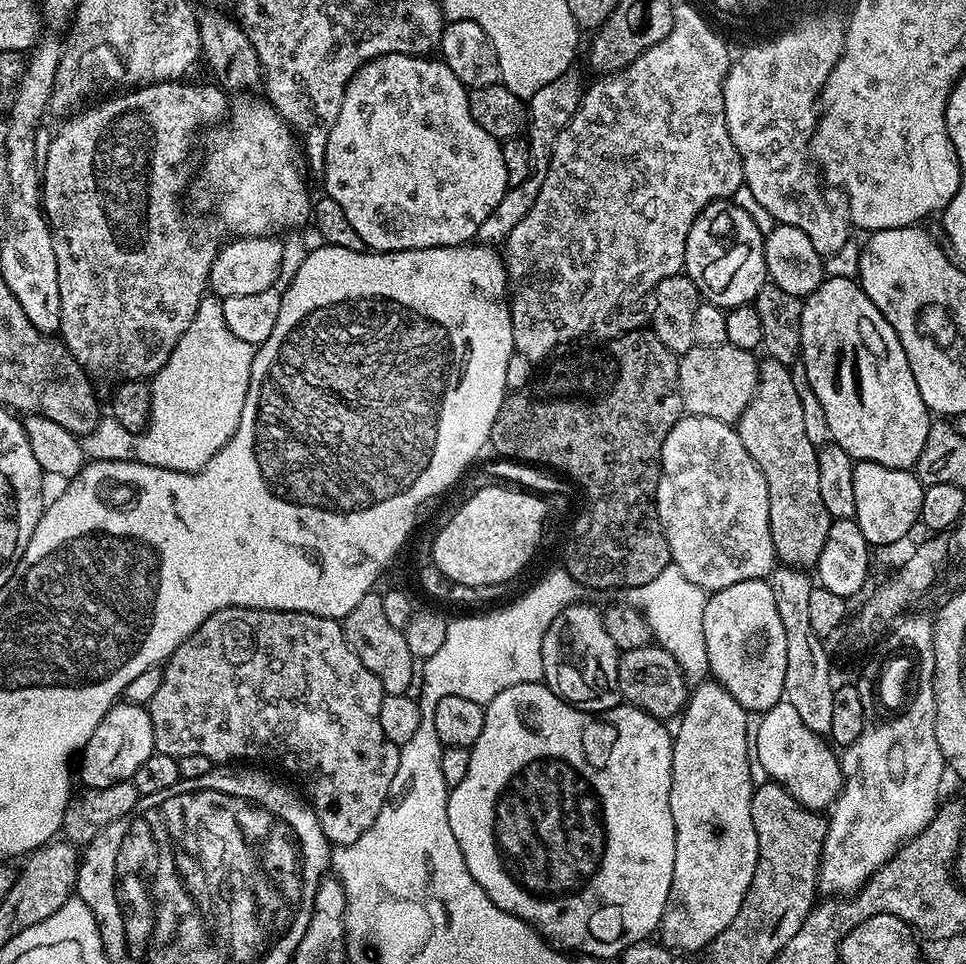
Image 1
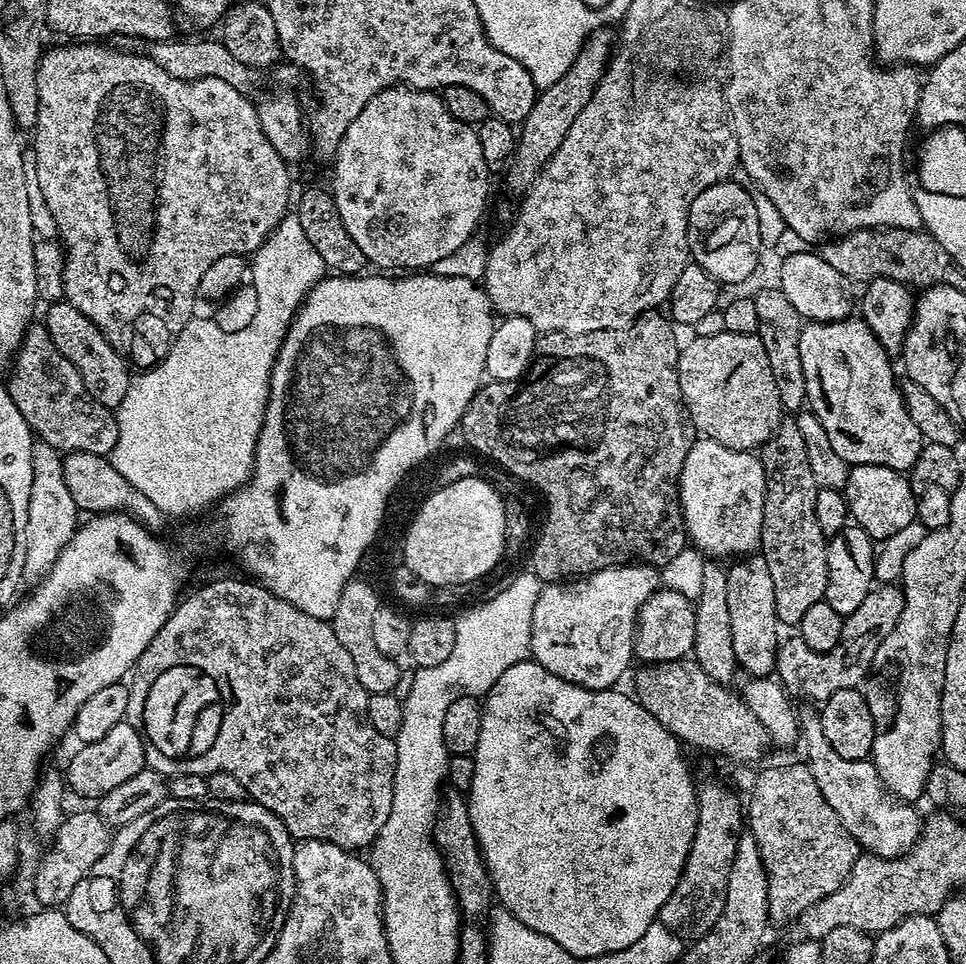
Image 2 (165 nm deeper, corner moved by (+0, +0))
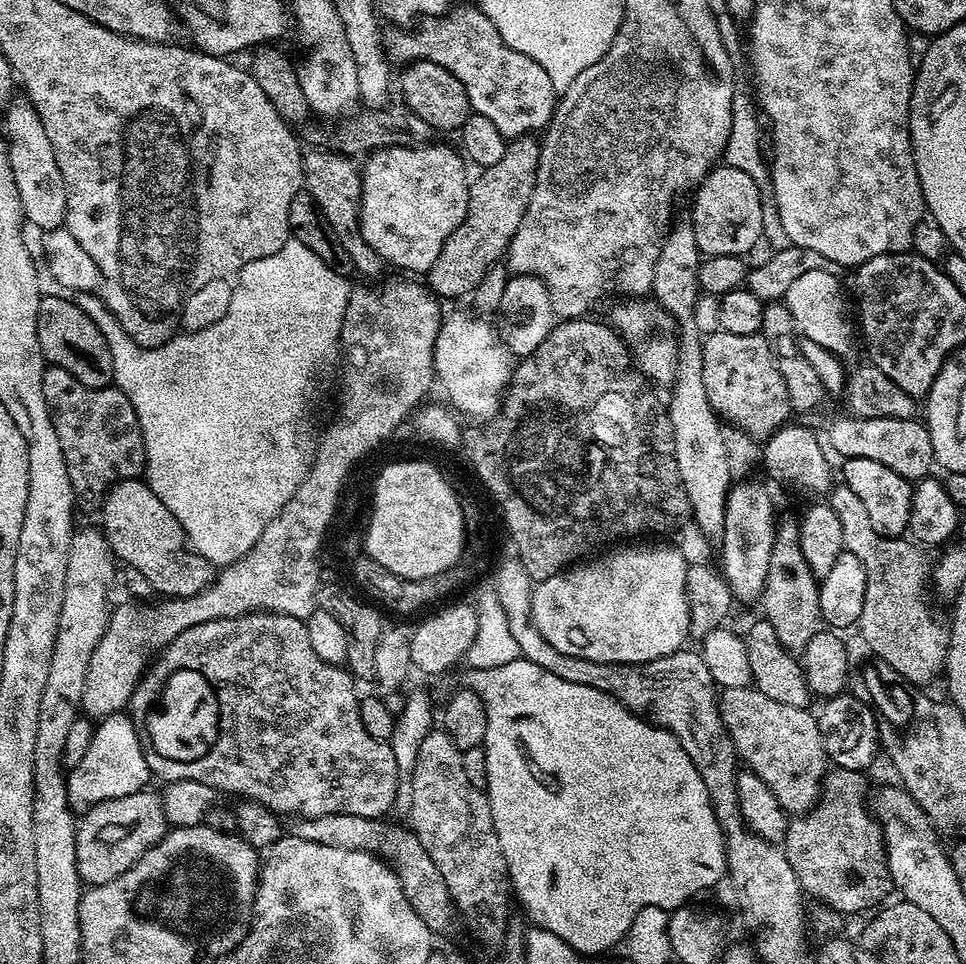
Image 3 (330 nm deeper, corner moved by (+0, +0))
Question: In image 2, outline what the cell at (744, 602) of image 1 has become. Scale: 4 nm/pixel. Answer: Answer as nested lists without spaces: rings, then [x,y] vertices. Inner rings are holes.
[[[749,554],[737,559],[733,568],[727,569],[726,603],[730,606],[730,638],[734,640],[734,658],[741,669],[749,673],[749,677],[771,677],[776,667],[776,607],[774,606],[774,581],[770,578],[770,566],[766,566],[766,558],[759,554]]]

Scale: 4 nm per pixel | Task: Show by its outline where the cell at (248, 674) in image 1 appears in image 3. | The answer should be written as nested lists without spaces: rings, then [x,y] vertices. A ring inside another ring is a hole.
[[[247,612],[241,616],[234,618],[218,618],[214,622],[202,622],[202,626],[194,626],[190,630],[186,630],[182,634],[178,634],[174,638],[174,642],[170,642],[167,648],[163,649],[155,657],[156,665],[149,667],[144,675],[140,677],[140,684],[134,690],[132,695],[132,703],[130,705],[130,715],[140,734],[140,744],[144,747],[146,754],[146,762],[148,763],[148,771],[153,777],[161,776],[161,781],[171,782],[173,780],[189,780],[190,782],[202,782],[206,786],[215,788],[217,793],[233,792],[236,798],[246,800],[257,800],[258,803],[264,804],[271,812],[276,813],[281,818],[322,818],[322,814],[354,814],[362,818],[384,818],[393,811],[396,803],[396,791],[401,782],[401,774],[398,770],[398,762],[394,762],[394,750],[391,743],[387,740],[379,740],[378,738],[370,738],[370,734],[366,734],[366,728],[362,726],[362,716],[360,714],[360,696],[352,683],[354,677],[351,672],[345,670],[341,665],[331,664],[322,658],[318,658],[318,654],[314,650],[314,646],[310,646],[310,634],[308,633],[308,625],[298,618],[290,618],[290,614],[278,614],[277,612]]]

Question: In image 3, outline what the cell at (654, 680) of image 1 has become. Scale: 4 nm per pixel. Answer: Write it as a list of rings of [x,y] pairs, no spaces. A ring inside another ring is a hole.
[[[755,686],[723,689],[718,699],[720,717],[730,734],[739,763],[747,771],[758,774],[758,778],[762,778],[762,782],[766,782],[766,786],[774,790],[774,798],[778,798],[785,812],[798,817],[810,811],[822,795],[821,784],[830,767],[829,758],[822,746],[822,734],[818,730],[816,716],[808,708],[774,702],[774,698],[766,698],[766,694],[759,692]]]

